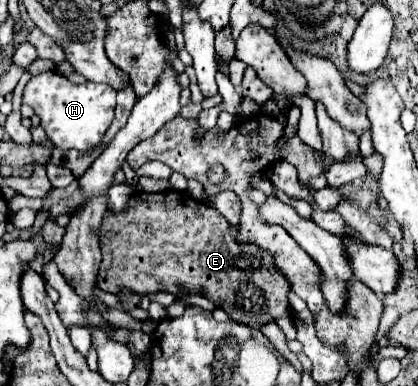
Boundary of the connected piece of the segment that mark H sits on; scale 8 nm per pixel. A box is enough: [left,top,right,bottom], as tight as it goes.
[22,73,116,151]

